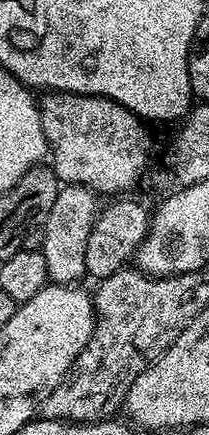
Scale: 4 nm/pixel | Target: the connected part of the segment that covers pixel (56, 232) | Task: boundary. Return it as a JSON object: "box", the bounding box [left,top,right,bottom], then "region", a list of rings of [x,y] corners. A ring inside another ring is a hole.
{"box":[42,184,98,284],"region":[[[70,184],[61,187],[58,198],[54,198],[54,206],[50,210],[50,214],[46,214],[46,222],[44,223],[44,237],[42,238],[42,251],[46,258],[46,270],[48,278],[54,284],[76,284],[79,276],[85,275],[84,267],[86,266],[86,242],[90,230],[94,226],[98,215],[97,193],[90,188],[84,188],[80,184]]]}

